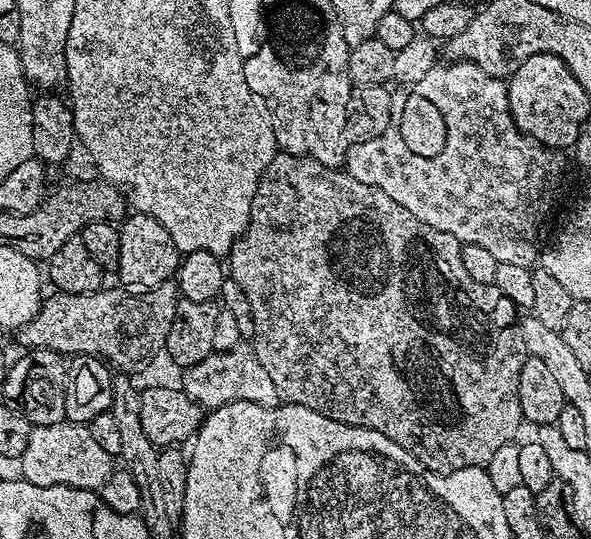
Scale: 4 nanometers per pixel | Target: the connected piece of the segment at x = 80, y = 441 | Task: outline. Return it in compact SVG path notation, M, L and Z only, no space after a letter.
M63 421L58 424L33 426L26 450L18 459L23 481L39 486L73 486L79 490L99 491L100 485L112 475L114 456L101 448L90 436L87 425Z

